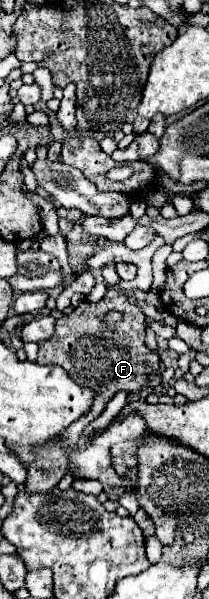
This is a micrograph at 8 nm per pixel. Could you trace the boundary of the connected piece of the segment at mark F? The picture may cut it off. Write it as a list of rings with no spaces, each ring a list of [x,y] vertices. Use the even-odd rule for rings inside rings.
[[[108,287],[108,293],[104,295],[102,301],[90,303],[82,301],[72,315],[62,315],[56,321],[56,331],[52,339],[40,343],[38,351],[38,363],[40,365],[60,365],[66,369],[66,373],[82,387],[88,387],[94,391],[94,403],[86,411],[82,419],[72,423],[68,429],[64,429],[60,439],[64,441],[70,449],[76,447],[80,433],[84,431],[86,425],[90,425],[108,405],[108,401],[118,393],[140,393],[144,383],[158,373],[160,365],[160,353],[146,349],[146,327],[144,327],[144,313],[140,311],[138,305],[132,305],[128,297],[114,287]],[[118,307],[122,313],[122,321],[116,325],[104,325],[104,315],[112,309]],[[150,365],[150,373],[144,373],[144,369]]]

